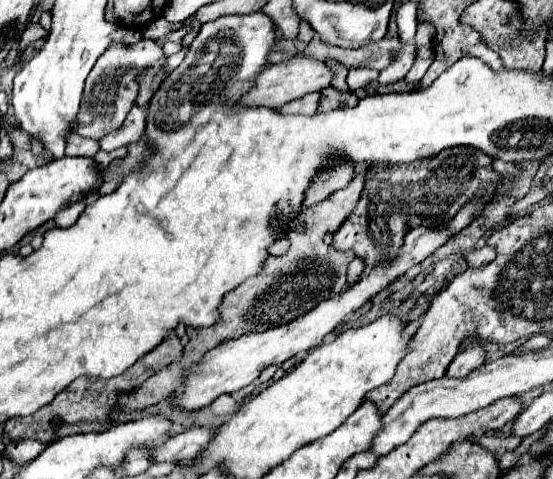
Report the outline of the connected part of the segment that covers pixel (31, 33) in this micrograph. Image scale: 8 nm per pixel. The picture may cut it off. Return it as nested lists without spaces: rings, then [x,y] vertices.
[[[30,23],[28,28],[23,32],[20,39],[20,51],[18,54],[18,63],[20,61],[20,57],[22,55],[22,51],[25,50],[28,44],[31,44],[41,38],[45,38],[48,35],[48,32],[40,25]]]

